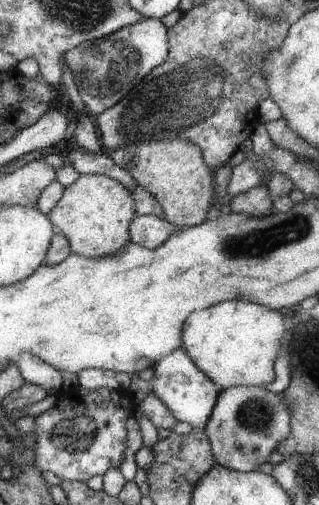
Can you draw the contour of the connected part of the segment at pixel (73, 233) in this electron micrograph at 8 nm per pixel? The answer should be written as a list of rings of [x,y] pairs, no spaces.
[[[79,176],[71,186],[65,188],[59,204],[47,214],[47,218],[57,232],[49,244],[43,264],[55,266],[69,254],[85,258],[105,258],[117,254],[123,246],[129,244],[129,226],[135,218],[135,200],[131,196],[131,190],[123,188],[123,184],[113,178]]]

